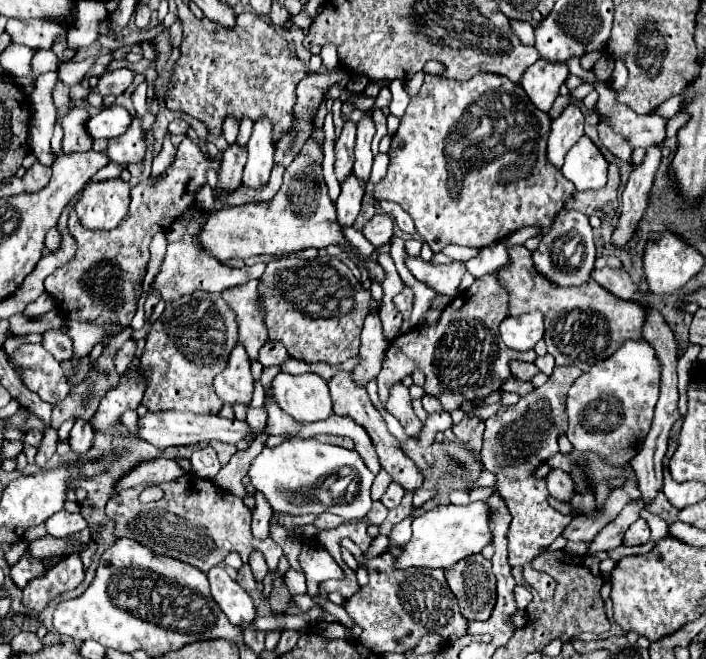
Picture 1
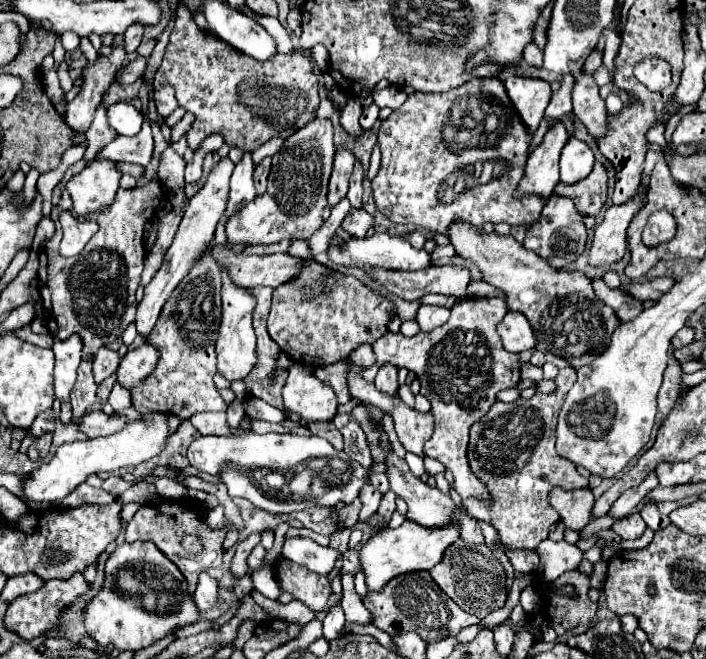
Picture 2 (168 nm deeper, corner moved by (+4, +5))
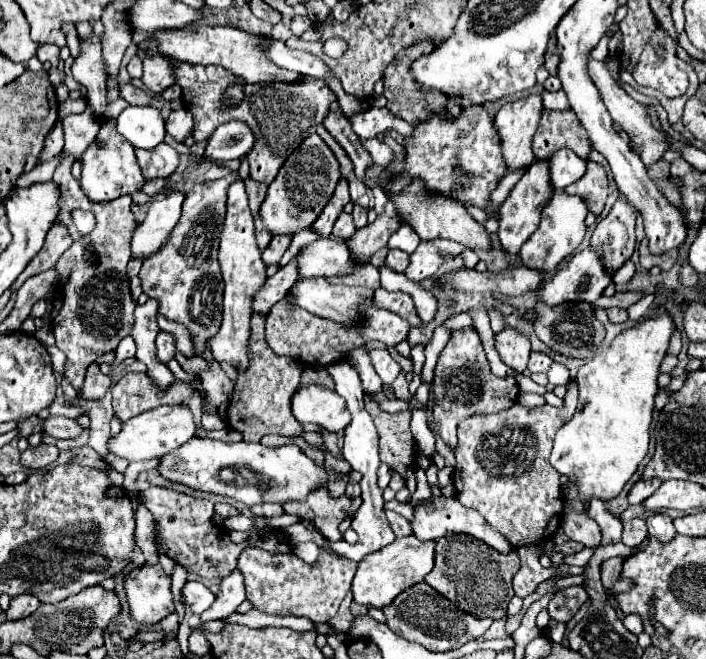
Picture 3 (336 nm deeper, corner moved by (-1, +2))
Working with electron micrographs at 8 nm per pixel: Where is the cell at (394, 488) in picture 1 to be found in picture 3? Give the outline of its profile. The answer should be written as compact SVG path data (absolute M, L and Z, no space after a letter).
M386 511L386 517L390 521L390 527L394 531L396 537L406 537L412 533L412 527L410 527L410 521L404 519L402 515L398 515L396 511Z

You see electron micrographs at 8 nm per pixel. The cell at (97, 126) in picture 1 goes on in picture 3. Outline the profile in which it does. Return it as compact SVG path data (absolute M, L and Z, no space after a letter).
M126 107L116 119L116 129L140 149L154 149L166 135L164 119L156 107Z

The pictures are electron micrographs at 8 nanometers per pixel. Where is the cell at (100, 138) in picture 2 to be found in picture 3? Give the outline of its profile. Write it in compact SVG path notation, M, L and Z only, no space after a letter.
M92 37L82 43L82 51L72 65L74 79L86 87L88 105L92 107L96 117L104 117L108 101L106 101L106 73L102 73L102 49L100 39Z

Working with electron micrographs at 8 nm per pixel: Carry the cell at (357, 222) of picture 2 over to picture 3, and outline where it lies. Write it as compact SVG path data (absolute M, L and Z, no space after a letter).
M340 213L340 217L338 217L336 223L334 223L332 235L334 235L334 237L340 237L340 239L350 239L354 233L356 233L356 227L354 227L352 215Z

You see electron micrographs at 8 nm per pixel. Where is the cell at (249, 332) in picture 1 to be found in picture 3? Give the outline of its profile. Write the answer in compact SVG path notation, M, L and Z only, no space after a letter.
M254 313L252 339L250 339L252 367L246 373L238 373L238 381L234 385L234 397L228 407L228 425L240 431L244 435L244 441L260 441L268 433L296 437L304 431L290 411L290 397L294 395L294 389L298 389L300 385L302 365L290 357L276 355L266 343L264 329L266 329L266 315Z

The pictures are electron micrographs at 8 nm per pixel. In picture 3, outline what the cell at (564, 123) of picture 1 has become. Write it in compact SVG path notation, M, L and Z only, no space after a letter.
M536 159L528 171L522 175L522 179L514 185L514 189L510 191L510 195L506 197L506 201L500 207L500 229L498 229L498 237L502 243L502 249L510 255L510 261L514 263L518 259L518 249L524 245L524 241L538 229L540 225L540 213L546 207L546 203L550 201L554 193L552 181L550 181L550 159Z

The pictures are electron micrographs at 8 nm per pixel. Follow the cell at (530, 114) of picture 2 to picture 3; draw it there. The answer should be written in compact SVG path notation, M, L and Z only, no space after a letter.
M528 95L506 103L496 113L498 133L502 133L502 155L506 157L508 171L530 167L536 159L532 153L534 133L538 129L544 105L540 95Z

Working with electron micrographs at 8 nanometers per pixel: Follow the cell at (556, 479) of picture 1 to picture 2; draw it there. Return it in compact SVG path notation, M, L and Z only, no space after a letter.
M553 488L551 492L551 506L559 512L565 528L571 528L575 532L581 532L591 522L593 504L595 498L589 488L581 490Z

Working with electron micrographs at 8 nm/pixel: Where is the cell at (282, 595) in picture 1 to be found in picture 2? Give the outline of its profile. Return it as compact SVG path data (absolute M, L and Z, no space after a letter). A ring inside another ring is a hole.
M159 498L157 504L151 504L151 506L145 506L141 508L133 520L127 524L127 530L125 530L125 538L129 542L137 542L137 540L151 540L169 560L173 560L173 564L181 570L181 574L185 574L185 582L187 582L187 595L192 594L195 591L197 585L197 576L201 572L205 572L207 568L211 566L221 566L221 558L223 558L223 540L225 540L225 530L211 530L205 526L205 520L203 520L203 512L201 510L195 510L191 508L189 502L183 502L183 500L165 500L165 498ZM187 534L195 534L203 540L203 552L199 556L191 556L183 550L181 546L181 538L187 536Z

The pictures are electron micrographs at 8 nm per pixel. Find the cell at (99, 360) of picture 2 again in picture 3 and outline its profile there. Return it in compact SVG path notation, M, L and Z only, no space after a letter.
M92 363L88 367L86 381L82 385L82 397L84 399L100 399L100 397L104 397L104 393L110 387L112 387L112 377L110 375L104 375L100 371L100 365L98 363Z

